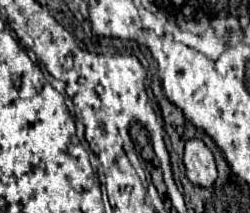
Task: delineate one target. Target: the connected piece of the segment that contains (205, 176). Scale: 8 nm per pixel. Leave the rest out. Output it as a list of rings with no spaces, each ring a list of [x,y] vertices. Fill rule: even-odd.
[[[187,140],[185,144],[185,154],[183,154],[183,162],[187,168],[187,178],[195,184],[195,186],[211,186],[217,178],[217,166],[215,166],[215,158],[213,152],[207,148],[207,144],[203,140]]]

